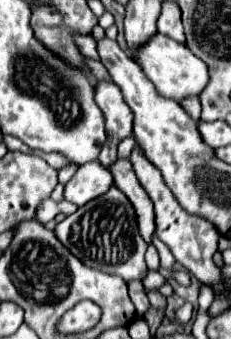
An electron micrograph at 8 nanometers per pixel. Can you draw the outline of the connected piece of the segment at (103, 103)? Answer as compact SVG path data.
M98 80L96 104L104 114L104 126L106 126L106 142L100 152L100 164L112 166L118 160L116 146L120 144L120 140L132 136L134 114L128 108L128 104L122 100L122 92L118 92L118 86L106 84L102 80Z

